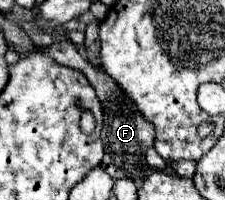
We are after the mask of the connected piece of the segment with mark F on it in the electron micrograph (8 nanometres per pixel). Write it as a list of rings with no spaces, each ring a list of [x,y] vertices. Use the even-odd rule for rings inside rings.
[[[69,40],[57,42],[53,46],[53,58],[63,66],[83,72],[87,76],[87,80],[91,80],[91,86],[97,92],[97,98],[103,106],[103,118],[105,118],[105,128],[101,132],[103,146],[105,146],[105,158],[101,162],[101,168],[113,180],[117,180],[117,178],[129,178],[129,180],[145,178],[145,172],[147,172],[145,150],[153,144],[153,138],[155,138],[153,124],[149,120],[143,120],[143,114],[137,110],[137,106],[131,102],[131,98],[127,98],[127,94],[121,90],[121,86],[115,80],[111,80],[111,76],[107,76],[107,72],[103,72],[103,68],[93,66],[85,56],[81,56],[73,42],[69,42]]]

